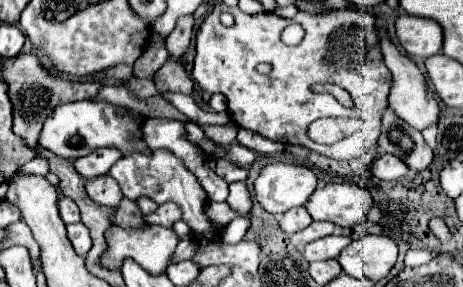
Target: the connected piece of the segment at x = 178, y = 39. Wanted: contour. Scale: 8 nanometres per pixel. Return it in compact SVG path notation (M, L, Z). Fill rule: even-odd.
M191 16L179 18L175 30L167 36L169 56L173 56L175 60L183 60L183 56L189 48L189 42L191 42L191 34L193 34L193 18Z

